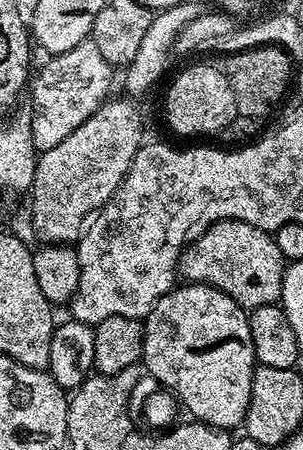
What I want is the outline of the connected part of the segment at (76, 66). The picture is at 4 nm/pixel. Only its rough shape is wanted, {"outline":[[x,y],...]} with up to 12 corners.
{"outline":[[89,38],[29,84],[36,153],[108,99],[113,65]]}

